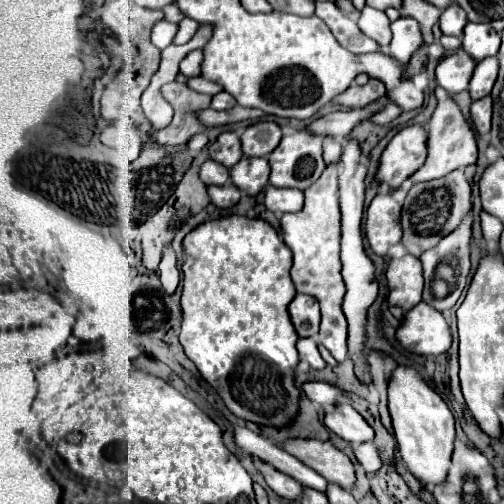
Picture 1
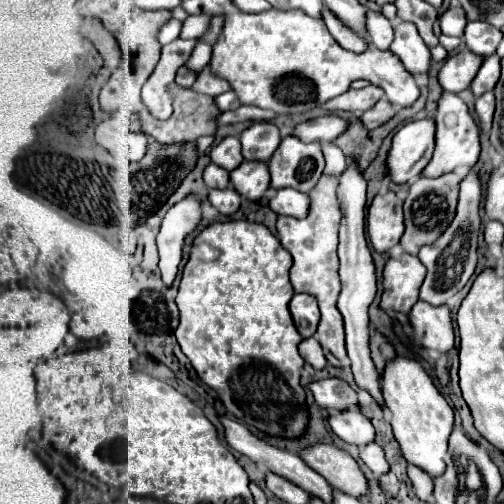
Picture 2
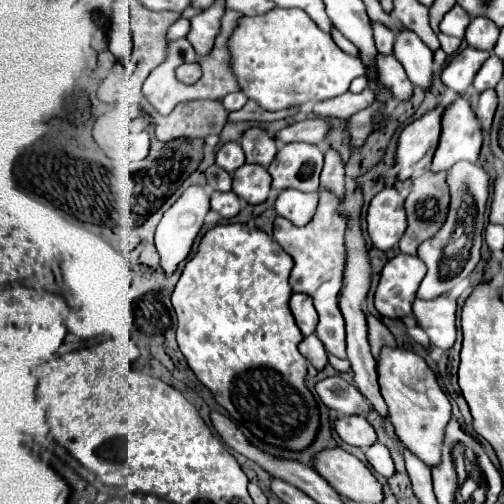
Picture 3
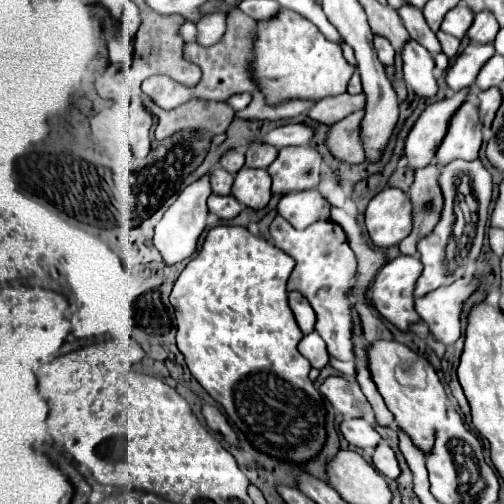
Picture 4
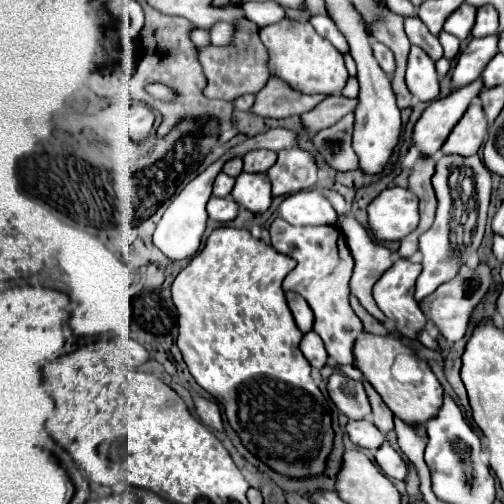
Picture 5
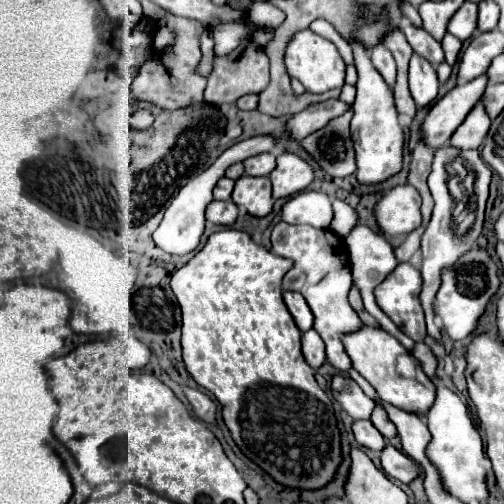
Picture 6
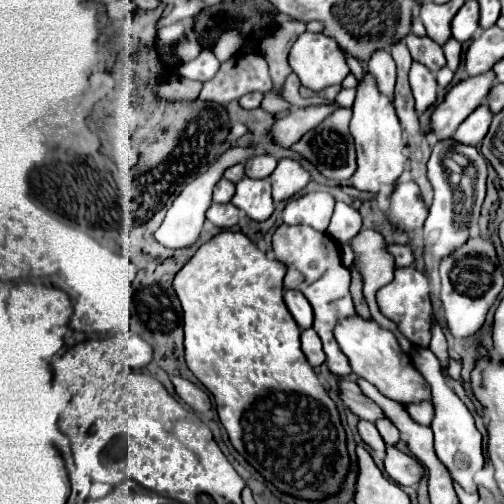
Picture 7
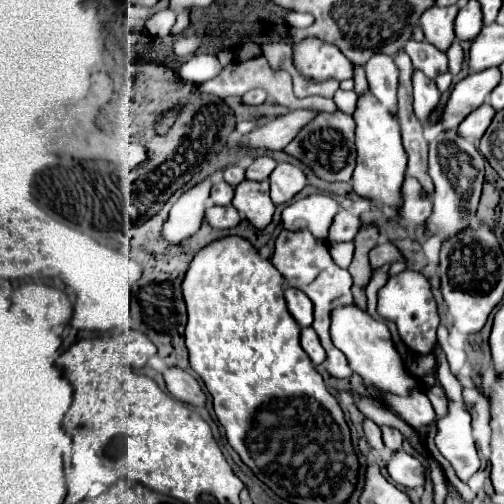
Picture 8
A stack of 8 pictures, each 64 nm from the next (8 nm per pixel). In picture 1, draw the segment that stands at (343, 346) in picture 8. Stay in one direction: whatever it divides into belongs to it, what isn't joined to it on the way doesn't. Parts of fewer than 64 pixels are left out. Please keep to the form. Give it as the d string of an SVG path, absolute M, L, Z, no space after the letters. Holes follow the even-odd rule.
M396 366L388 380L388 410L398 450L410 472L430 490L444 482L454 448L454 414L414 366Z

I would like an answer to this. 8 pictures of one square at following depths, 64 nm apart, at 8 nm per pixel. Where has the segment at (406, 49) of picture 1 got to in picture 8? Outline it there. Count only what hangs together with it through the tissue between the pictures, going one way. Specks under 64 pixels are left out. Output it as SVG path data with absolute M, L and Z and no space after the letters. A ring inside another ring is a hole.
M420 70L414 72L414 114L416 118L428 126L434 108L440 102L440 92L432 80L428 80Z

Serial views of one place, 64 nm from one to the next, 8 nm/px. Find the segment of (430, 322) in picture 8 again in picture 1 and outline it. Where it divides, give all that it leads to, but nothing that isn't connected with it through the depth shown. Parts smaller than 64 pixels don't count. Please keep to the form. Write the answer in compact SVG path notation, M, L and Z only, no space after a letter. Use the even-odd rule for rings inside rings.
M406 254L400 260L390 260L386 280L390 282L388 306L400 306L408 312L422 300L422 264L416 256Z

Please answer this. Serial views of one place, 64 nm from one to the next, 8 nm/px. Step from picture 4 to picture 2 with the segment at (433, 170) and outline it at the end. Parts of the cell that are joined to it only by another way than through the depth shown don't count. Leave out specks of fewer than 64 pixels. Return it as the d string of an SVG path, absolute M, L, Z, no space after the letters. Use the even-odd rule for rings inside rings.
M448 172L448 174L442 174L440 178L424 178L422 176L410 186L410 194L408 194L406 202L404 202L406 230L404 230L404 234L400 238L400 244L402 244L404 252L416 256L420 246L432 244L444 232L444 228L448 228L448 224L452 222L452 216L456 212L456 188L458 188L458 182L460 182L460 176L456 172Z

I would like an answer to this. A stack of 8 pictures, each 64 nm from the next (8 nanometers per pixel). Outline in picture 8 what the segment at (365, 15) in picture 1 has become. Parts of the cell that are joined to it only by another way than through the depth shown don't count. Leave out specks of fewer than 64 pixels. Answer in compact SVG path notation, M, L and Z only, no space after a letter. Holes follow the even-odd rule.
M372 56L368 64L364 64L368 88L378 98L378 102L396 116L396 90L398 90L398 66L390 56Z

